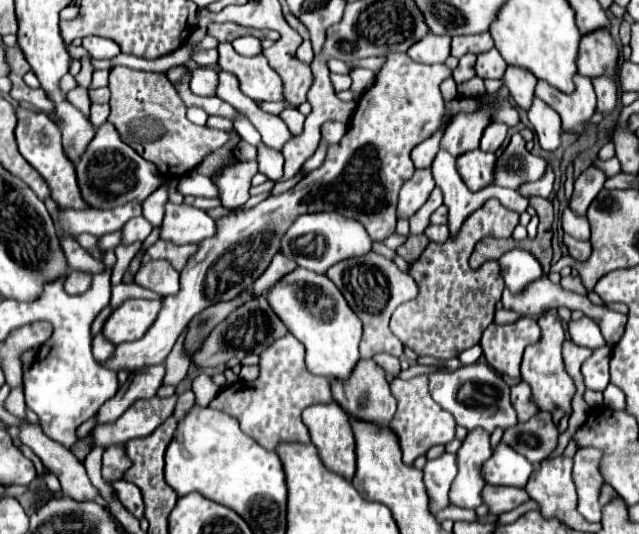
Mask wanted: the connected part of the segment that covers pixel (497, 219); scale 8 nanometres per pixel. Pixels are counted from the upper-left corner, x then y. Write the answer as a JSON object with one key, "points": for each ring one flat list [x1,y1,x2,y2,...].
{"points":[[489,199,463,223,457,239,445,243,429,243,417,263,411,265,411,275,419,285,417,299,403,303,391,317,391,331,403,345,417,355,429,355,435,359,453,359,461,351,479,343,483,331,493,323,495,305,501,299,503,283,497,261,487,261,473,271,469,256,473,247,483,237,511,237,519,224,519,214,509,211,499,199]]}

